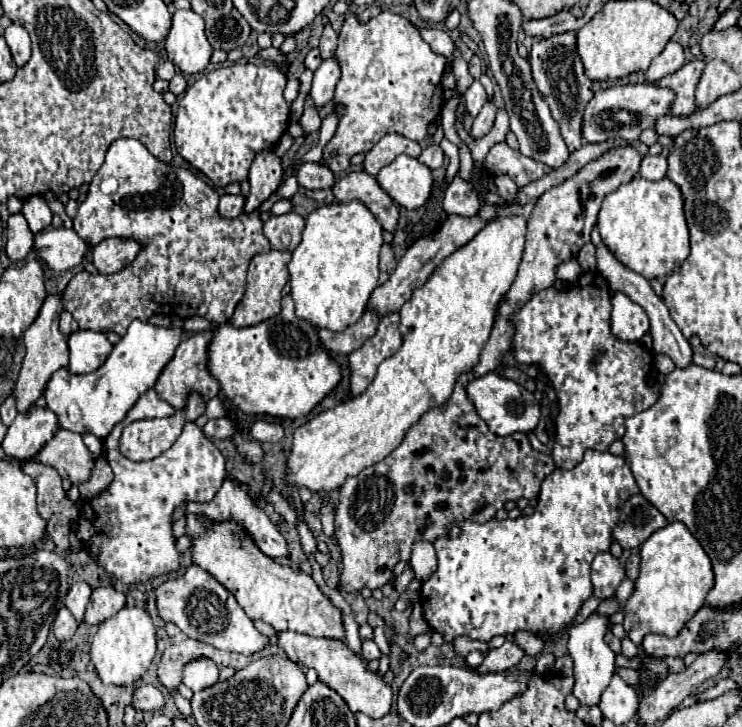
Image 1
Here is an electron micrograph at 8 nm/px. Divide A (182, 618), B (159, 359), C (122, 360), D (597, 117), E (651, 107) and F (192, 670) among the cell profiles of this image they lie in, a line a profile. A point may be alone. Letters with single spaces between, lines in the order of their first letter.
A
B C
D E
F

